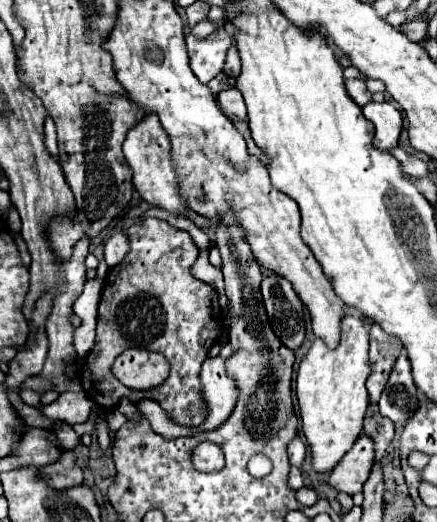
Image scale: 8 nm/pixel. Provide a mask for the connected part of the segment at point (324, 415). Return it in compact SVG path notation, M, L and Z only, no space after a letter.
M346 313L342 317L342 337L336 349L326 347L322 339L314 339L310 351L300 361L296 375L296 395L302 417L302 431L312 449L312 465L316 471L332 471L332 467L348 453L356 435L362 431L362 419L366 413L368 393L366 379L368 367L368 331L370 327L356 315Z

